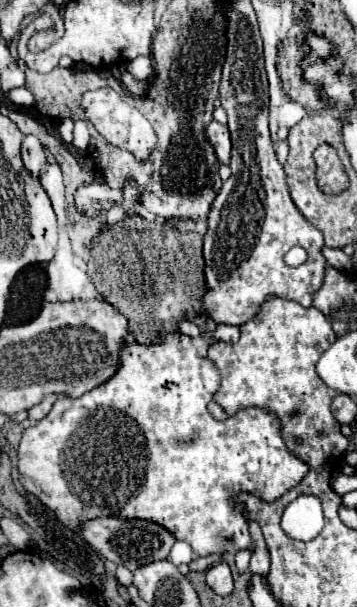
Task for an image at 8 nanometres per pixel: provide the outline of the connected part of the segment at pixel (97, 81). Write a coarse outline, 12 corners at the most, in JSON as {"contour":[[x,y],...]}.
{"contour":[[54,67],[42,75],[26,69],[26,89],[42,115],[84,115],[80,97],[114,77]]}

